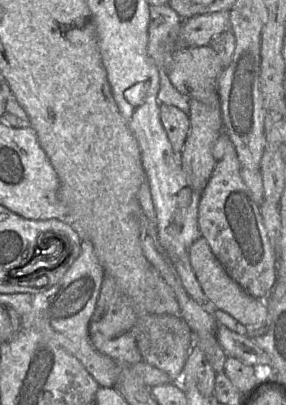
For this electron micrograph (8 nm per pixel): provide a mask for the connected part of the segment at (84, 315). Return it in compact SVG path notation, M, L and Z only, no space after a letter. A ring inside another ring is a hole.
M83 239L80 256L63 278L47 291L33 295L30 312L21 316L21 327L40 331L77 358L100 387L114 388L121 372L121 365L113 358L94 349L89 334L89 325L105 276L93 244L89 240Z

